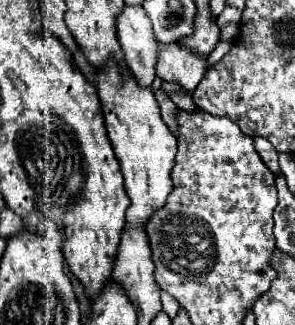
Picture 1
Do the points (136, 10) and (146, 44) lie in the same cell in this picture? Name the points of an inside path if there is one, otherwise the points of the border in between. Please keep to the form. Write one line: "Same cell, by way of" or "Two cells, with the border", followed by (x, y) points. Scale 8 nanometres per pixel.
Same cell, by way of (142, 27)

